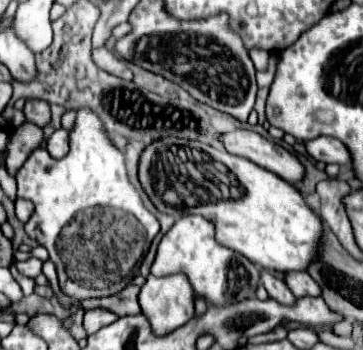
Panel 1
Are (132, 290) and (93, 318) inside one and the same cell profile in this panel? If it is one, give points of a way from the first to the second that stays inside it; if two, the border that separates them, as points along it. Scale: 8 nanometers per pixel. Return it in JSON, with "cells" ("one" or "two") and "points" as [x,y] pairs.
{"cells":"two","points":[[85,310],[101,307],[113,311],[114,313],[116,313],[116,315],[119,315],[119,317]]}

